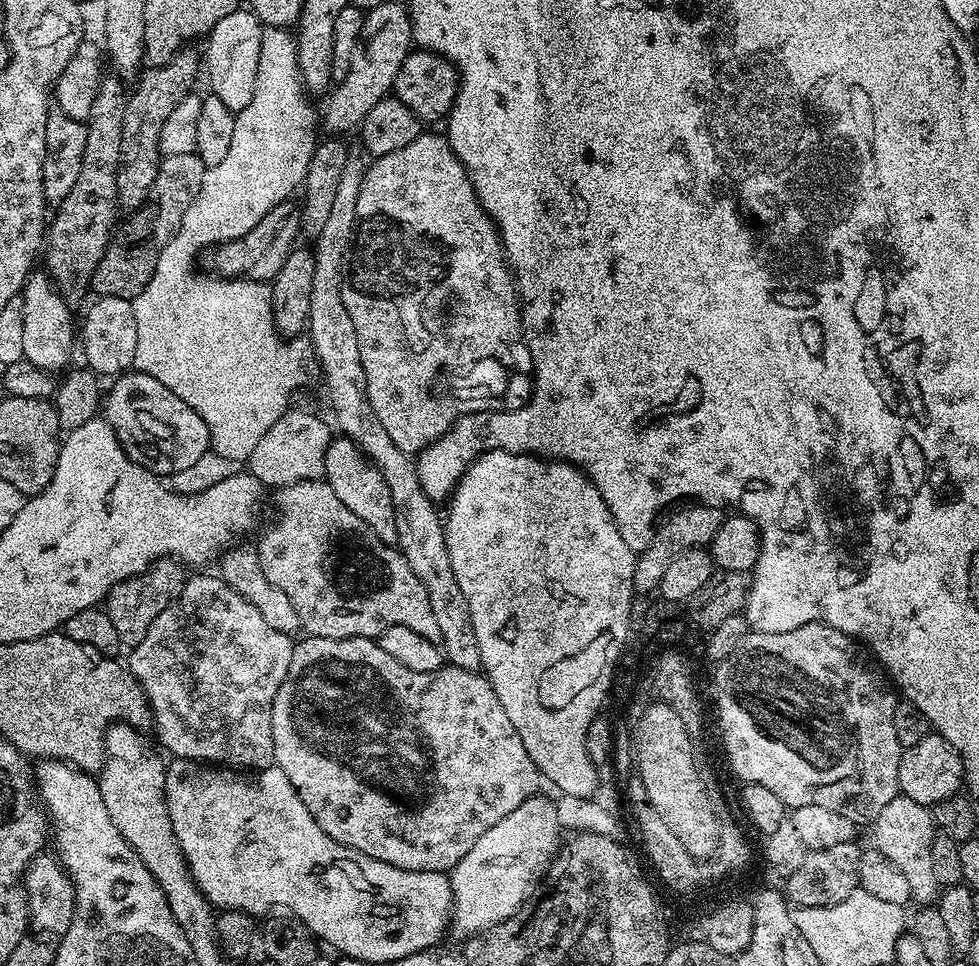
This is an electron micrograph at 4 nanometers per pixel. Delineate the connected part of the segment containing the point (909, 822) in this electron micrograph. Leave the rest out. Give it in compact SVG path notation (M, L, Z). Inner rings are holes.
M898 794L890 802L886 802L882 814L878 814L870 831L876 839L873 840L876 849L886 854L886 858L890 858L890 862L894 862L898 870L902 870L906 882L910 882L912 900L915 903L918 902L917 905L920 906L931 905L937 899L938 885L932 869L930 846L938 829L932 822L930 809L918 802L913 802L911 798Z

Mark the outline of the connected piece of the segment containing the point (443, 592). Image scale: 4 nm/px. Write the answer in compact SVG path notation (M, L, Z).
M352 150L348 153L346 170L342 170L342 178L338 181L338 191L336 191L328 221L322 234L315 237L314 240L314 278L310 282L310 318L306 332L307 335L312 335L310 348L314 353L314 360L316 356L317 362L320 363L320 372L324 375L325 386L328 387L328 400L332 403L333 414L336 415L335 427L340 427L339 431L364 451L364 455L382 474L382 478L390 490L390 502L394 502L394 522L398 526L396 544L401 554L406 558L406 562L410 562L410 570L414 570L414 574L418 576L422 586L426 586L430 598L430 610L434 610L434 618L438 621L439 643L444 649L447 663L453 668L474 672L481 667L478 634L474 634L470 606L466 606L466 598L458 586L458 578L454 578L454 566L450 566L450 550L446 550L444 522L441 513L436 513L437 505L428 497L426 490L422 490L422 482L418 482L415 459L409 453L398 450L398 446L394 446L390 434L386 434L386 430L382 430L382 422L378 422L378 418L370 406L366 394L366 378L362 370L358 334L354 322L350 318L350 313L346 311L346 306L342 302L342 282L345 278L346 261L349 259L350 249L353 247L356 234L358 190L362 190L366 167L365 157L359 151L357 152Z

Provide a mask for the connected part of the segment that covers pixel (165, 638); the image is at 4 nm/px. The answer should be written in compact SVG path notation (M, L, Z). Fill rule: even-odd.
M189 575L185 579L182 594L178 594L175 602L170 606L166 606L166 610L162 610L162 614L158 614L158 618L154 618L154 622L150 622L150 630L146 630L146 638L142 638L142 642L135 644L129 651L132 653L129 654L128 660L126 659L126 667L133 678L142 686L142 690L146 694L148 704L152 708L152 719L154 721L154 729L156 728L156 736L160 739L161 745L159 744L159 747L165 753L172 752L168 754L181 760L211 762L216 766L235 766L240 770L248 770L244 768L263 770L273 767L276 758L274 754L272 711L274 710L274 698L286 678L286 670L290 670L290 658L292 657L293 647L294 640L289 633L274 630L274 626L270 626L270 622L266 622L266 618L262 618L262 614L258 614L258 610L254 610L254 606L250 606L250 602L246 602L246 598L242 598L242 594L235 592L219 575Z

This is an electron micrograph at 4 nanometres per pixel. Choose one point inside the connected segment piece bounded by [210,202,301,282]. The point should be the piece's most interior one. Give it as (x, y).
(259, 256)

